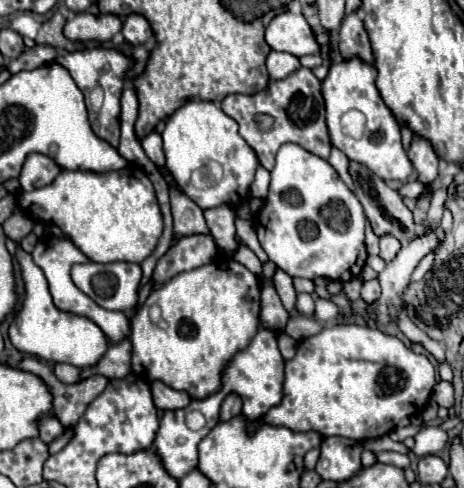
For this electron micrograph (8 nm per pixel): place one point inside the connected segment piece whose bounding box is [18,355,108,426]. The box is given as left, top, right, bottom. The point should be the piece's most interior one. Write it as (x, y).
(69, 401)

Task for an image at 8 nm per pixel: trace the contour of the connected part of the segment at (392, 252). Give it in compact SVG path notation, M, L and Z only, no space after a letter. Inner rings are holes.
M382 236L380 238L380 258L384 262L394 260L394 256L400 252L400 242L392 240L392 236Z

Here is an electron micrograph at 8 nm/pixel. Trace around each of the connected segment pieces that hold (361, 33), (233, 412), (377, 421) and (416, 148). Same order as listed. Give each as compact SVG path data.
M348 14L342 20L338 50L340 50L340 56L344 60L360 58L366 64L374 62L370 40L368 40L368 34L366 34L366 30L362 26L362 18L358 14Z
M228 394L222 402L222 410L220 410L220 420L230 420L232 416L238 416L242 410L242 398L238 394Z
M338 324L334 328L324 328L320 334L310 336L298 344L296 356L286 362L280 404L272 406L270 412L262 418L262 422L250 424L248 432L254 432L260 424L266 422L274 426L286 426L298 432L316 430L324 438L344 436L364 442L388 434L402 418L420 414L426 408L428 398L432 396L434 384L436 370L432 362L424 354L416 354L406 348L396 336L382 334L380 330L370 326Z
M414 136L410 150L408 150L408 158L418 174L418 180L422 184L430 184L436 180L438 176L438 156L432 150L432 144L420 136Z

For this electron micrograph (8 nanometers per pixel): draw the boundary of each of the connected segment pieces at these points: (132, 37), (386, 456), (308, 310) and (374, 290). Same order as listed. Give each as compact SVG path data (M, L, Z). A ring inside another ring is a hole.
M130 14L122 26L122 34L126 42L130 42L132 46L138 46L138 44L146 44L152 38L152 28L148 20L144 20L144 16Z
M378 452L376 456L384 464L392 464L392 466L398 466L398 468L406 468L408 466L408 456L398 454L398 452Z
M308 293L298 294L296 310L298 310L298 314L302 314L302 316L314 316L314 300L312 296Z
M368 280L368 282L362 282L362 300L364 302L374 302L380 298L380 284L378 280Z

